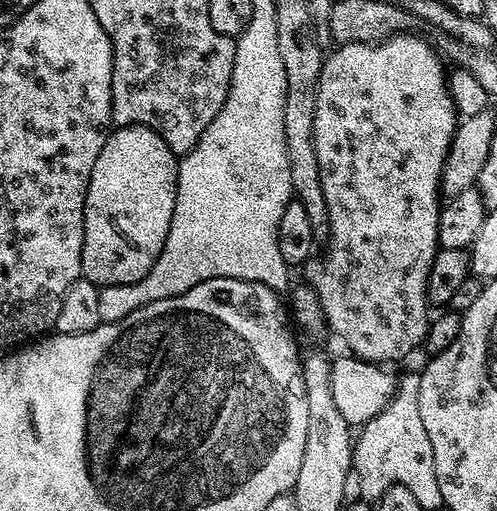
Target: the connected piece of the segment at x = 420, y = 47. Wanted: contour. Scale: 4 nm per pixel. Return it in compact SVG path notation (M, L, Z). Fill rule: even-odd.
M409 31L407 33L396 33L392 37L387 37L386 40L381 41L375 45L367 45L366 43L346 43L345 45L337 44L336 50L333 53L329 52L324 59L324 66L320 72L320 78L318 79L318 103L314 107L314 155L318 155L318 175L322 179L322 195L326 197L326 207L328 208L328 224L326 226L326 232L328 232L328 250L324 253L324 258L321 261L312 259L303 266L302 272L304 272L303 280L307 284L311 285L312 290L318 295L318 299L322 303L324 308L324 317L328 320L329 330L344 340L344 345L349 354L355 358L360 358L363 361L386 363L382 361L400 361L403 357L411 355L415 349L419 350L424 344L424 337L428 333L428 327L430 324L430 306L428 304L428 276L430 275L430 267L434 263L436 258L436 251L438 248L438 219L440 218L440 210L442 208L442 194L440 191L440 176L444 170L444 160L448 154L448 148L452 142L452 136L456 130L458 124L458 114L456 112L456 104L452 101L452 92L448 89L448 77L444 68L446 68L445 62L442 60L439 52L431 44L428 45L420 37L415 37L415 32Z

